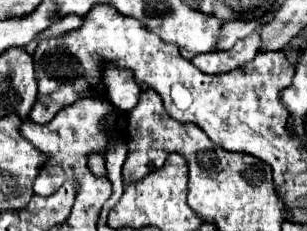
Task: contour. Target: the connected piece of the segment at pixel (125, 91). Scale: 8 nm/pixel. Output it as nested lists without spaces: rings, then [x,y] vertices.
[[[107,64],[103,70],[103,84],[107,86],[107,98],[113,106],[123,112],[131,112],[135,108],[141,88],[133,80],[133,74],[129,74],[129,70],[121,70],[113,64]]]

